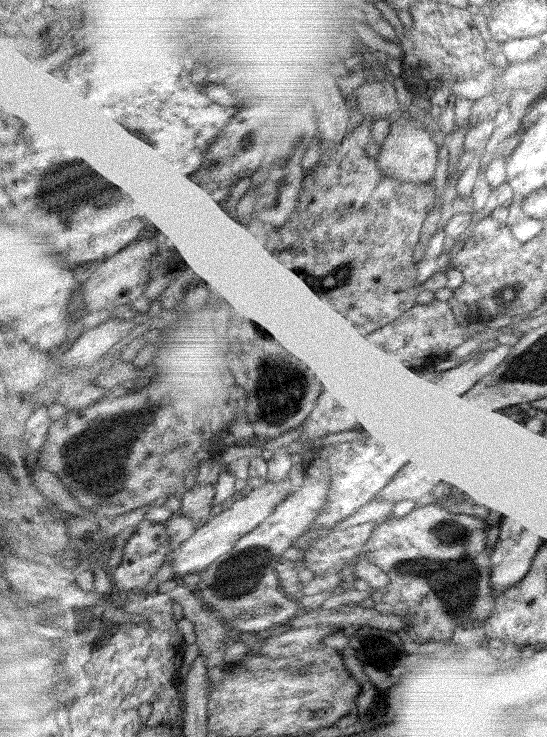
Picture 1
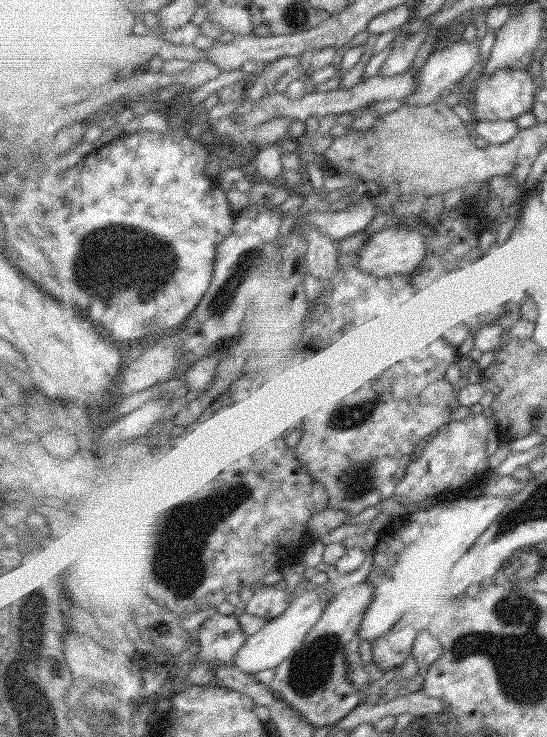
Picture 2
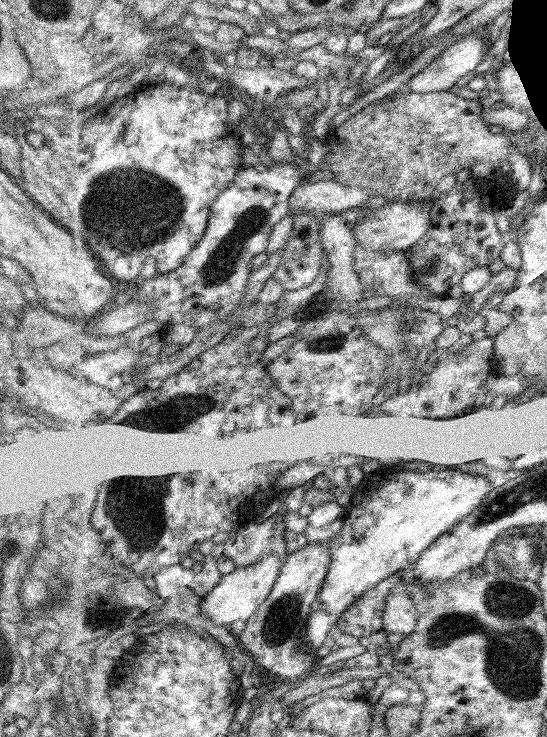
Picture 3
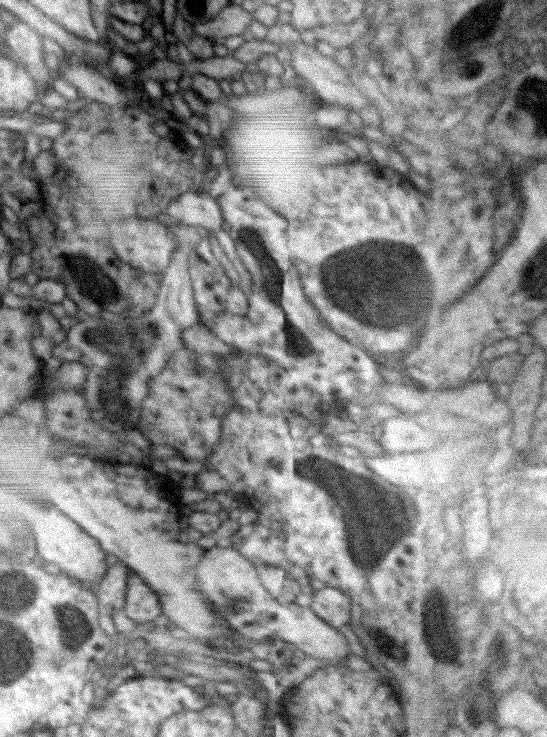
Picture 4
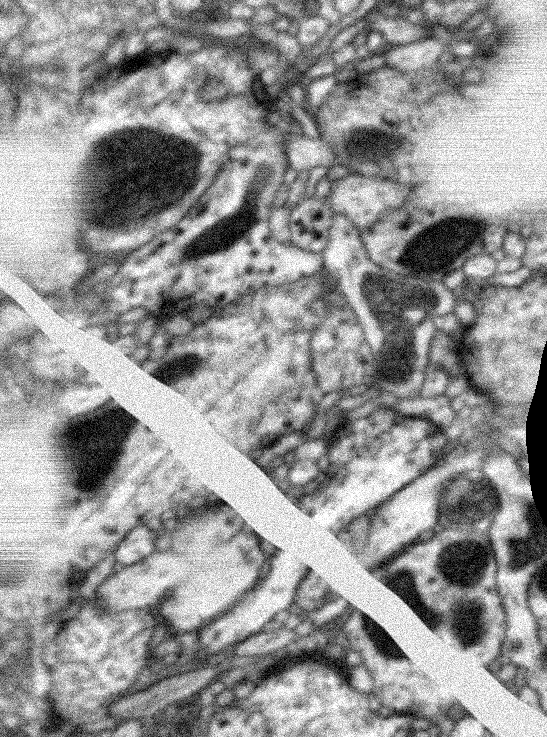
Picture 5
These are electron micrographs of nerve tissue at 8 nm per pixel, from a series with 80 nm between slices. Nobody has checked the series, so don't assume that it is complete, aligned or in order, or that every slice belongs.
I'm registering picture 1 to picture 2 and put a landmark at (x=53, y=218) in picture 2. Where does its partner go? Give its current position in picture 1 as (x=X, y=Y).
(x=10, y=152)

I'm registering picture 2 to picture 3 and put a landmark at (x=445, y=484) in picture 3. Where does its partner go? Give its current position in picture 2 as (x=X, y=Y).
(x=452, y=514)

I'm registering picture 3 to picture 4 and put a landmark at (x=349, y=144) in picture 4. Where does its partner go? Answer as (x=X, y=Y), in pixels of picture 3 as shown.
(x=154, y=73)

